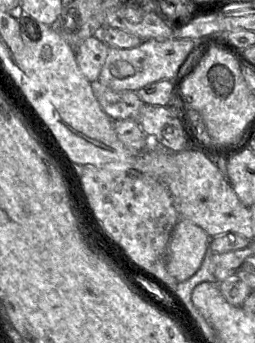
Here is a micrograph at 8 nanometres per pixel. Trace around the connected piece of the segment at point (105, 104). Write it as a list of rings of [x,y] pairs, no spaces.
[[[98,80],[91,83],[92,90],[103,111],[113,120],[136,119],[143,103],[136,91],[115,91]]]

